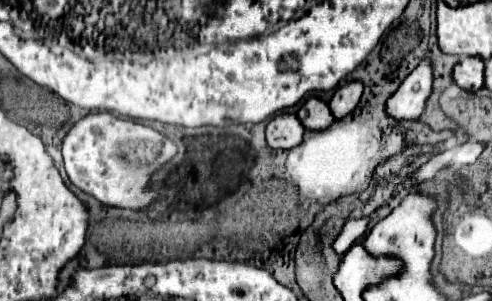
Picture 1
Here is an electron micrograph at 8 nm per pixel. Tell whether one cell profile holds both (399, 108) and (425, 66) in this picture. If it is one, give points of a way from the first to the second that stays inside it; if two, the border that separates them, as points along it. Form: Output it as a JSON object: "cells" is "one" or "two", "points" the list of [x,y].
{"cells":"one","points":[[405,92]]}

